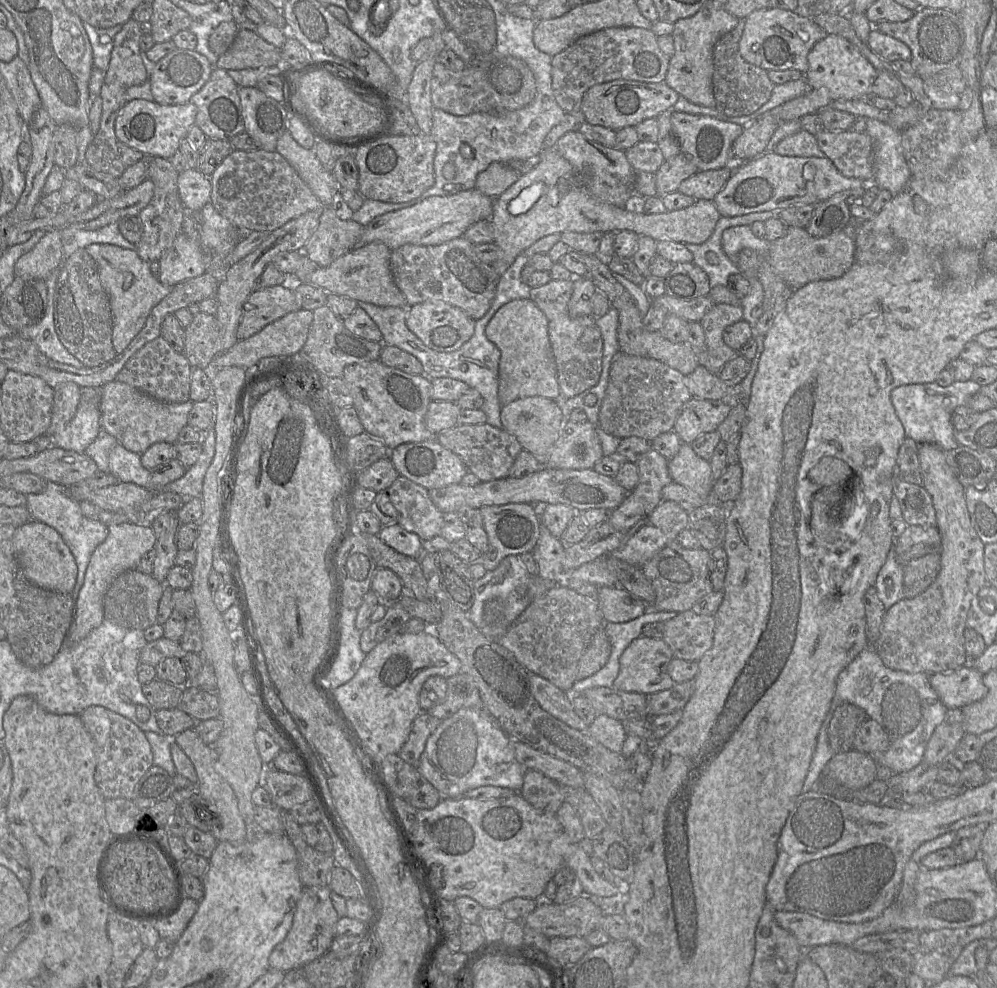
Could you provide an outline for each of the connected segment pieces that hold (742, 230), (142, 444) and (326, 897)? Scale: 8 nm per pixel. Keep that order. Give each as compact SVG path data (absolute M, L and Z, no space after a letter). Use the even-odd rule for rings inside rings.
M750 225L733 226L722 233L722 248L725 254L736 263L737 254L745 249L753 249L765 256L768 253L770 242L765 238L757 238Z
M113 380L101 387L100 426L125 449L142 454L157 442L177 443L180 431L188 425L193 403L191 400L176 404L161 402L128 384Z
M303 886L301 896L296 904L291 929L285 939L275 946L269 956L269 966L288 972L301 969L311 961L329 951L335 937L335 927L339 920L331 900L332 890L328 887Z

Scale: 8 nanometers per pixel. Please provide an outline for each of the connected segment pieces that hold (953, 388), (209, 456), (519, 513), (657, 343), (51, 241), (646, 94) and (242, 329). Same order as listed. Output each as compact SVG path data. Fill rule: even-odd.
M972 380L955 381L941 387L936 382L906 384L891 391L890 398L896 415L901 421L906 437L918 444L934 444L944 451L956 449L959 444L954 436L951 414L959 406L966 406L969 400L980 392L981 386Z
M214 425L209 430L203 431L202 445L203 451L198 460L187 468L181 478L170 482L160 491L171 491L183 496L184 499L201 497L204 477L215 454L216 437Z
M510 503L482 507L480 511L484 529L488 536L489 548L475 563L481 563L488 572L495 570L507 556L532 552L540 533L541 508L542 506L534 506L529 503Z
M583 255L583 262L587 268L587 276L594 282L597 290L608 298L619 315L618 344L620 352L652 358L663 362L669 367L687 376L698 366L698 360L687 342L672 343L664 338L660 331L649 331L644 323L643 317L634 301L632 295L615 279L607 264L600 261L596 256Z
M61 230L47 231L32 250L22 255L14 266L16 277L30 276L45 280L64 260Z
M619 79L591 87L583 96L581 112L587 123L618 131L625 127L636 127L646 119L657 118L664 111L672 109L679 97L664 81L646 83Z
M291 279L287 284L255 288L243 306L236 334L238 341L253 336L268 324L301 308Z

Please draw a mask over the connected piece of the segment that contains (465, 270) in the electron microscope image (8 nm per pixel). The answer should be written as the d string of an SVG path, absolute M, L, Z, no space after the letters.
M464 236L434 246L405 244L391 252L390 270L408 307L440 300L460 308L475 321L490 309L500 279L492 265L477 257L475 245Z

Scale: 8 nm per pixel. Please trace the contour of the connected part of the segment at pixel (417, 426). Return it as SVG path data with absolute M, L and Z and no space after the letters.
M375 360L346 366L342 378L349 387L353 407L364 431L381 441L390 451L401 444L436 439L424 423L432 401L432 379L424 373L408 374Z

